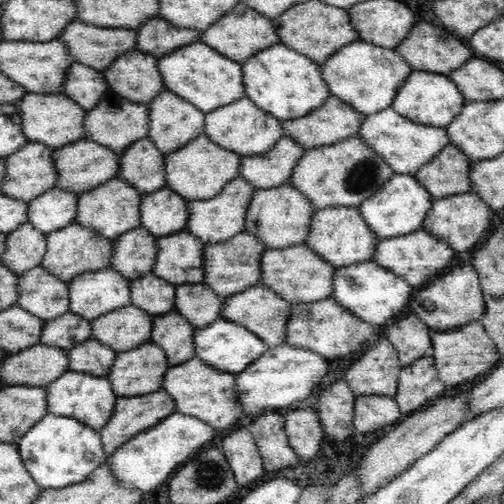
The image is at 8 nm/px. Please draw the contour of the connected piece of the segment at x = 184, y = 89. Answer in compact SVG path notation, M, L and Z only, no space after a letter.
M202 41L186 44L168 56L158 57L158 68L166 91L174 92L204 114L246 97L242 85L242 64L221 56Z

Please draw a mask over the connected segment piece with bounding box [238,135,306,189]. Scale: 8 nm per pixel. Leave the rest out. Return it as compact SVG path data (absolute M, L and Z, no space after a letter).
M282 135L264 154L241 155L238 176L256 189L290 185L292 169L305 150L289 136Z

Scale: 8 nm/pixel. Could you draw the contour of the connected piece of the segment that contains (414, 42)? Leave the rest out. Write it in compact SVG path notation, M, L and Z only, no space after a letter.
M425 21L414 23L409 35L406 35L406 38L400 41L395 50L412 69L446 76L450 72L458 70L460 66L464 66L466 60L476 57L473 49L466 45L464 39L458 38L445 28L437 27Z

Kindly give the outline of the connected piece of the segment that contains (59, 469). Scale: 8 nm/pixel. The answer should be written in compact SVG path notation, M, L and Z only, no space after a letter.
M46 413L16 445L23 465L42 489L64 488L82 482L106 458L98 431L75 418L57 414Z

